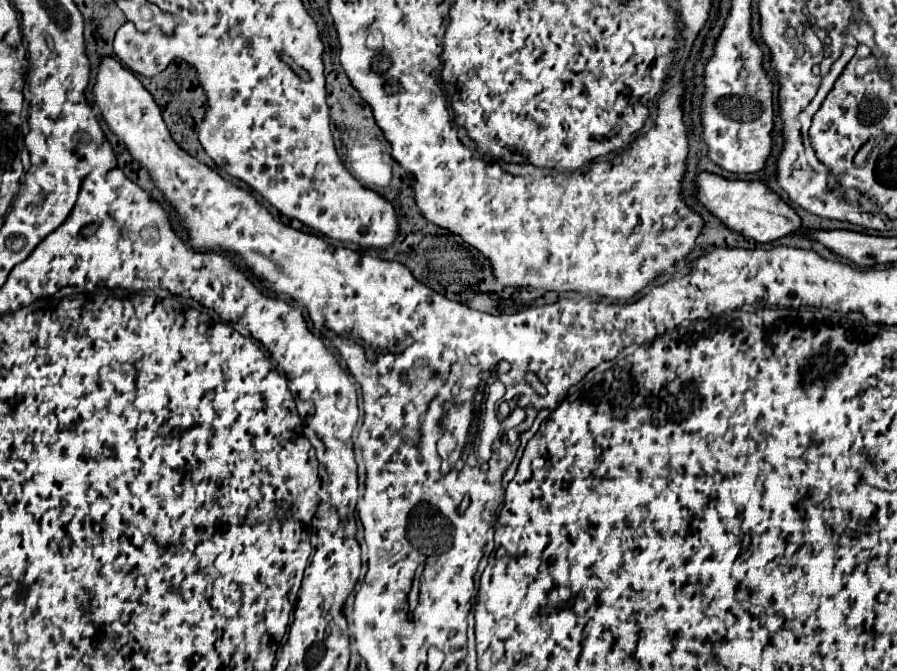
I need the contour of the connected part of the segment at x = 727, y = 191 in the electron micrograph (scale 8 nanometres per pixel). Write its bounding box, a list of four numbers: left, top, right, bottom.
[697,174,801,242]

